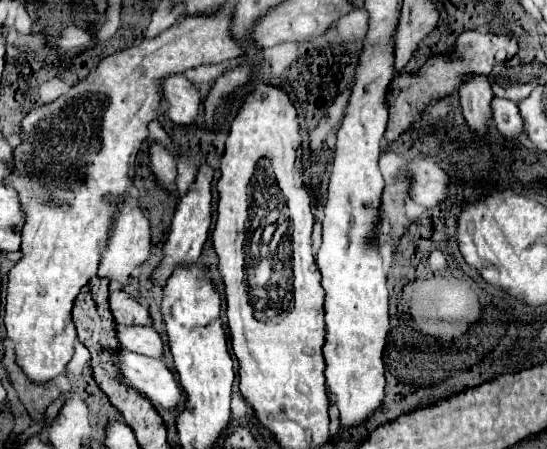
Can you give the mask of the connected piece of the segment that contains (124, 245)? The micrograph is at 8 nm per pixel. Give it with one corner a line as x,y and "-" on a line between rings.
125,202
121,204
121,210
119,210
119,216
115,220
115,226
113,226
113,232
111,232
111,238
109,238
109,244
107,244
107,250
103,252
103,258
101,258
101,266
99,266
99,272
97,276
101,278
109,278
111,280
111,290
115,288
125,288
127,284
127,278
133,274
135,268
139,268
141,262
147,260
149,256
149,238
151,238
151,232
149,232
149,222
145,220
145,216
141,214
137,202

